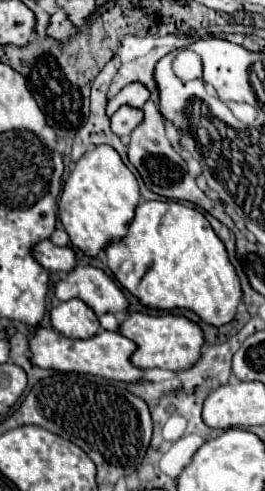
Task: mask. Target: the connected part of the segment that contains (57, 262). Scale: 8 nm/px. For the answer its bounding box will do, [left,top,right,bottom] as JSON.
[35,240,75,272]

